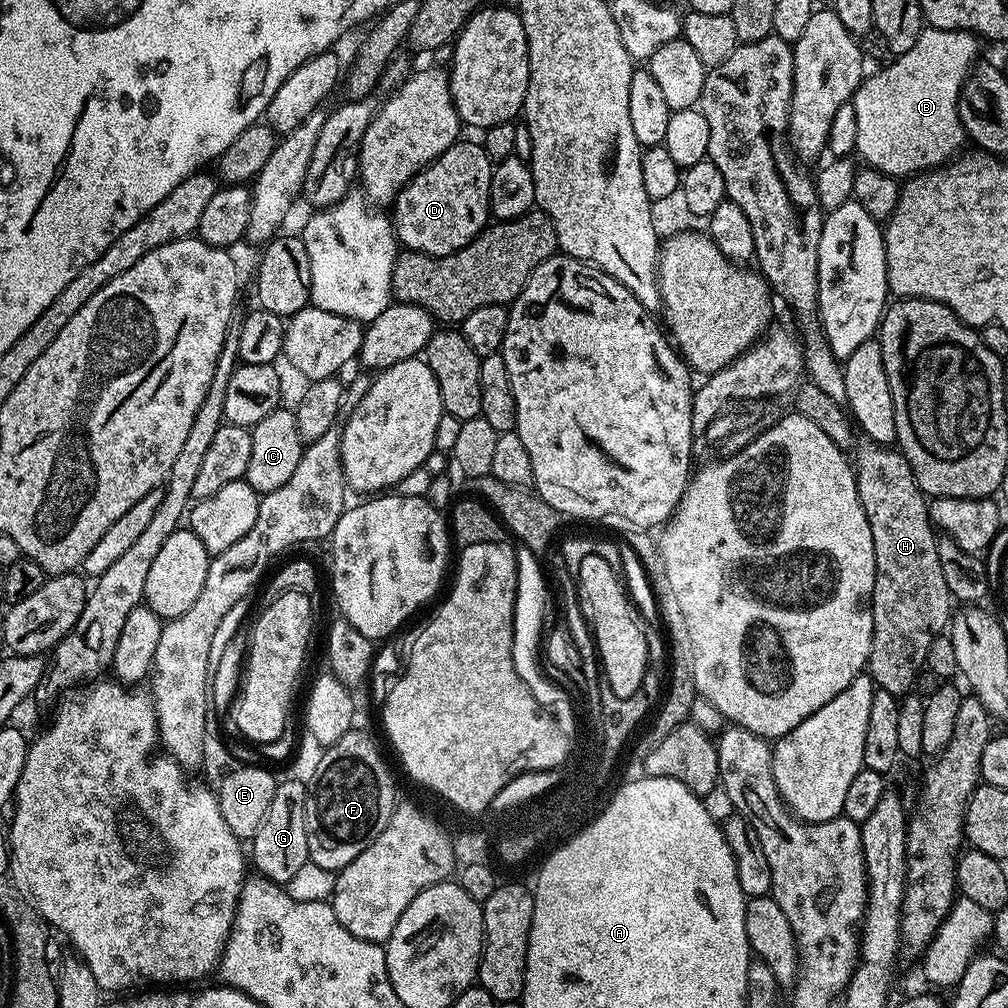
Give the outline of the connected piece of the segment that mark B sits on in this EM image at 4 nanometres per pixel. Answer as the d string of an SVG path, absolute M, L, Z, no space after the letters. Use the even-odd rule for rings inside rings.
M925 27L918 38L918 42L914 42L914 46L910 46L910 50L906 50L900 56L895 57L895 59L891 61L893 64L890 65L889 68L884 69L878 73L877 76L870 77L871 75L869 75L867 79L861 83L860 87L856 89L855 96L851 99L852 104L857 110L858 122L855 149L859 153L862 152L864 154L865 158L868 159L865 161L867 161L869 165L876 167L880 172L884 172L888 176L904 178L913 170L931 170L941 165L944 161L947 161L949 157L953 155L951 152L966 138L964 125L960 122L960 112L956 109L956 104L960 101L960 87L973 63L972 58L976 54L976 43L978 43L977 37L971 32L947 32L941 28Z

